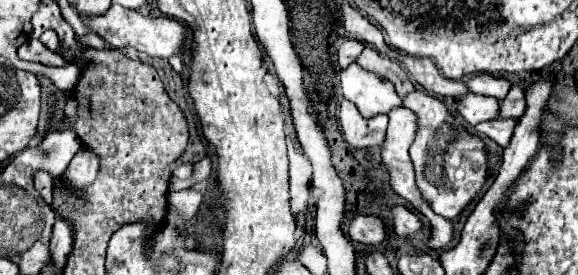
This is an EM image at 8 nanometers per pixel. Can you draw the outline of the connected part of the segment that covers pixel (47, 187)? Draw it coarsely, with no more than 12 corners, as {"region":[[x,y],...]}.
{"region":[[46,171],[34,173],[34,187],[40,197],[52,203],[52,177]]}

